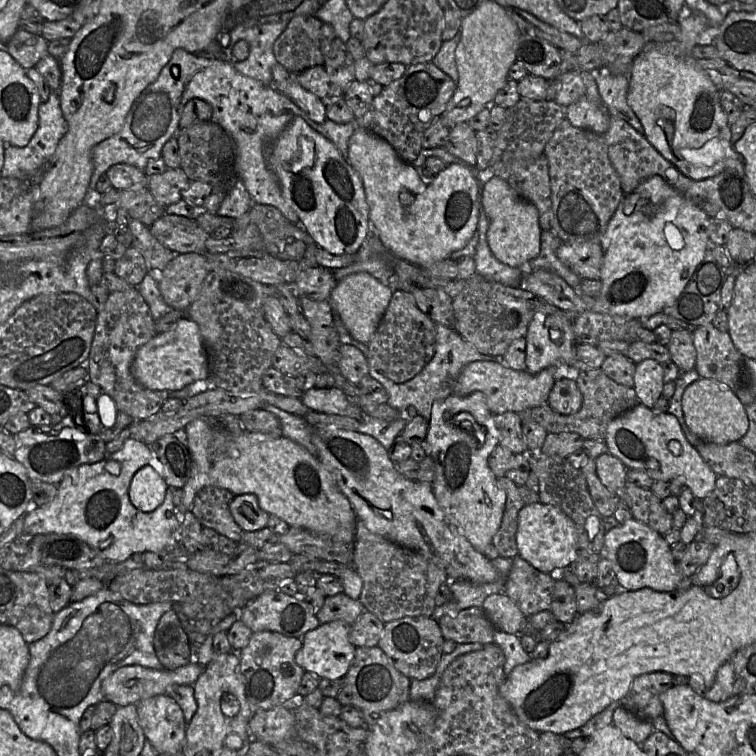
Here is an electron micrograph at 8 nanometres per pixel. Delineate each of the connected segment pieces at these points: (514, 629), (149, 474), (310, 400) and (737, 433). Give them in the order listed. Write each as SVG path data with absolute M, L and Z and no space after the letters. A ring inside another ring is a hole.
M504 592L489 595L482 609L495 628L502 632L520 635L529 629L528 618Z
M146 465L133 476L129 498L136 509L152 512L164 502L167 487L164 479L150 465Z
M314 386L303 392L300 399L306 407L315 412L362 419L360 408L349 402L345 393L336 387L317 389Z
M700 377L691 383L684 391L682 410L690 431L706 442L719 445L738 442L749 428L746 408L735 392L713 379Z

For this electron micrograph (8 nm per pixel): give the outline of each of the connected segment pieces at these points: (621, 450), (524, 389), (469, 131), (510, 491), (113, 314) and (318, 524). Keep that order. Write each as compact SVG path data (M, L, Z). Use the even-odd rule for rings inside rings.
M642 403L613 419L606 430L604 442L607 452L618 458L628 469L644 471L654 481L681 479L695 498L703 500L715 488L717 474L707 465L684 435L678 419L668 413L655 413ZM671 440L681 446L680 455L674 455L668 448Z
M474 361L467 364L458 376L453 393L467 396L480 391L485 394L486 404L493 414L505 412L520 413L525 409L534 408L548 403L548 397L555 381L556 366L550 366L539 373L531 374L525 370L514 370L503 366L497 361Z
M466 122L458 123L450 129L442 147L466 165L476 166L475 132Z
M504 476L498 478L498 484L506 492L506 503L500 527L493 536L492 544L500 557L514 559L519 555L516 543L518 514L525 504L519 495L518 486L513 481Z
M130 288L109 293L103 309L97 313L94 337L85 365L89 381L98 385L114 400L118 411L128 414L135 421L158 415L163 404L170 397L169 391L150 390L141 386L131 370L138 349L157 335L155 325L156 321L152 317L149 306L138 289Z
M197 418L185 427L187 447L192 455L192 474L183 487L183 498L179 510L191 512L196 494L206 486L225 488L235 496L253 494L259 506L269 515L285 521L290 527L300 527L317 533L332 534L338 528L352 527L355 541L357 517L347 497L338 489L332 474L306 448L284 436L272 437L261 432L246 431L229 445L212 452L211 430L205 419Z

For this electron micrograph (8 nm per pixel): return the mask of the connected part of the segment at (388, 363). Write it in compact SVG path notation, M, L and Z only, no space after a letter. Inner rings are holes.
M394 291L386 312L367 346L378 371L394 383L407 382L425 367L435 353L435 323L417 307L410 292Z

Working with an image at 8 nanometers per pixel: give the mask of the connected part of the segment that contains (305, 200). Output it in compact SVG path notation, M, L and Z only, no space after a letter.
M294 116L270 146L270 169L276 175L282 195L301 220L301 227L312 241L331 254L355 254L372 232L364 187L357 171L338 149L323 135L311 128L300 116Z

